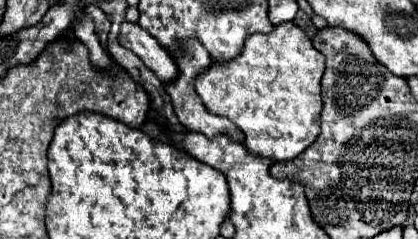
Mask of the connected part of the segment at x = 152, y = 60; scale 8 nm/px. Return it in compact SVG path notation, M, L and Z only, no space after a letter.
M122 23L122 45L126 45L126 49L134 51L142 63L154 71L154 75L164 81L164 83L172 83L178 79L178 65L176 59L162 49L162 45L158 45L158 41L154 41L154 37L150 37L150 33L138 29L138 23Z

